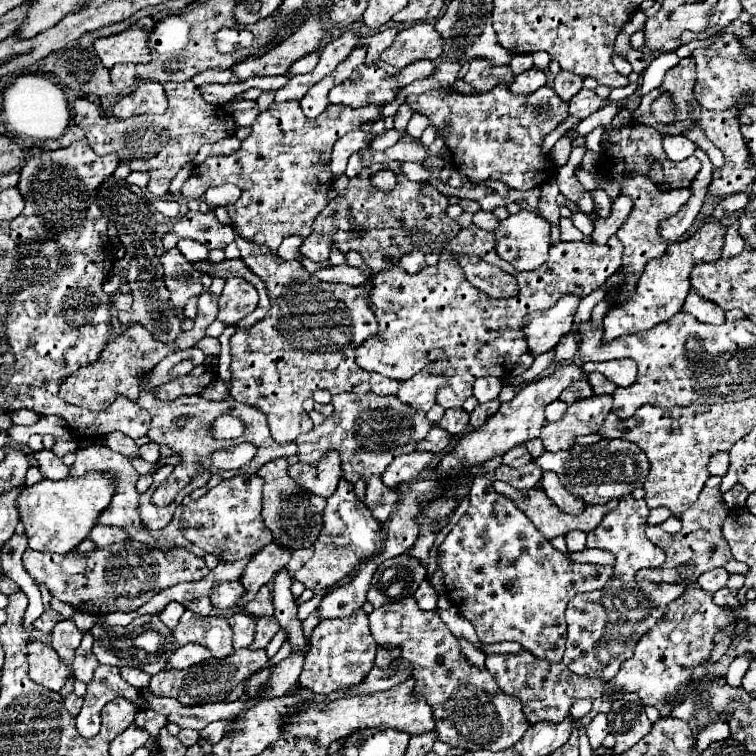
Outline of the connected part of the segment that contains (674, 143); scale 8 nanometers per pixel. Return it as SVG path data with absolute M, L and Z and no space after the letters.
M663 135L663 149L667 153L667 159L671 161L683 161L693 155L695 143L681 135Z

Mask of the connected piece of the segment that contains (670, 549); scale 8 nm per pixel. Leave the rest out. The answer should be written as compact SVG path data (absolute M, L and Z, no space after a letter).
M709 477L699 499L693 503L691 509L687 509L681 515L681 531L675 535L667 535L661 527L647 527L647 537L665 551L665 561L661 567L655 569L643 569L635 573L635 581L651 581L651 583L679 583L679 585L691 585L697 581L697 577L705 571L723 567L729 573L739 573L739 575L747 575L747 565L737 563L731 555L731 549L727 547L727 541L721 535L723 529L723 521L727 519L727 515L731 513L729 507L723 505L721 501L721 477Z

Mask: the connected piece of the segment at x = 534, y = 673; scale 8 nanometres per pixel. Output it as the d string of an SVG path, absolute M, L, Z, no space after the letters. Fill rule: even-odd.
M529 651L507 653L507 655L487 655L485 667L493 675L493 679L497 681L503 693L515 695L521 699L523 713L529 725L535 725L539 721L561 723L570 715L571 705L577 699L597 699L607 691L613 695L613 699L623 697L623 691L609 687L609 681L579 677L573 671L569 671L563 663L547 663L541 659L535 659L535 655L531 655Z

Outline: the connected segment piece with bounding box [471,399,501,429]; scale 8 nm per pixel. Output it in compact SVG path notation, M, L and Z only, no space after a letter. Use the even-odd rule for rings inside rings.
M497 399L491 401L491 403L481 403L481 405L471 413L471 429L479 429L483 421L487 421L491 415L497 413L499 405L501 405L501 403L499 403Z

